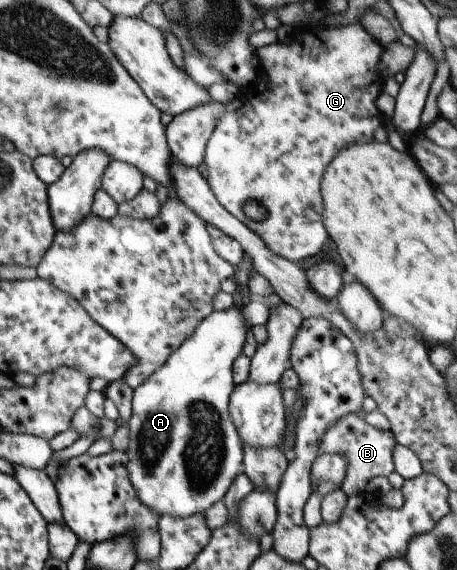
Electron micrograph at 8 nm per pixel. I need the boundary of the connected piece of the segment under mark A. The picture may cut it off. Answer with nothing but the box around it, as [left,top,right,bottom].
[126,307,250,517]

